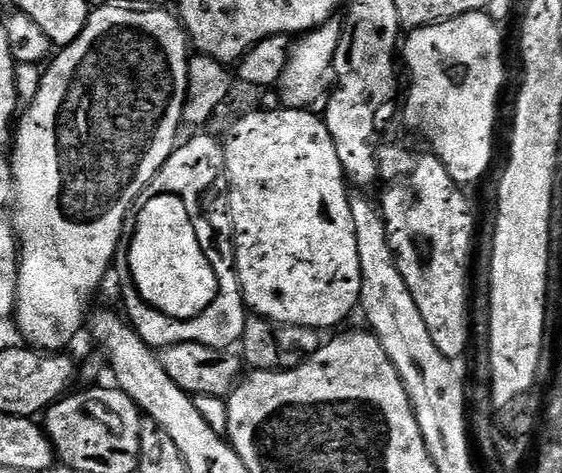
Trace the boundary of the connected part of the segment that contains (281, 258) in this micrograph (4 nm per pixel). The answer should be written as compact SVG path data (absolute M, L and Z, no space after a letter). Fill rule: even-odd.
M278 109L279 111L251 111L243 115L231 127L225 138L227 152L227 181L229 184L229 210L231 229L235 241L235 272L239 275L239 287L243 291L243 302L256 315L270 319L273 323L288 323L302 327L335 327L351 314L356 314L361 293L361 257L357 253L357 233L353 225L349 180L343 174L341 157L337 157L337 145L329 133L326 122L314 115L311 109Z

